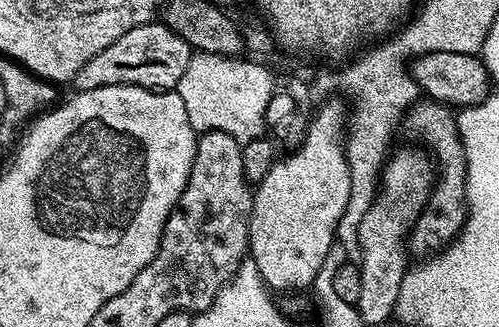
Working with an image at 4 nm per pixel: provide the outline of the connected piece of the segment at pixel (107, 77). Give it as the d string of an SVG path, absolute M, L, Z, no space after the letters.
M149 23L134 27L134 31L126 31L122 39L114 39L110 47L98 51L90 63L82 63L82 67L71 79L71 84L79 92L94 91L98 87L111 85L137 85L143 89L157 91L175 90L182 79L182 71L190 63L194 50L170 27L163 23Z

